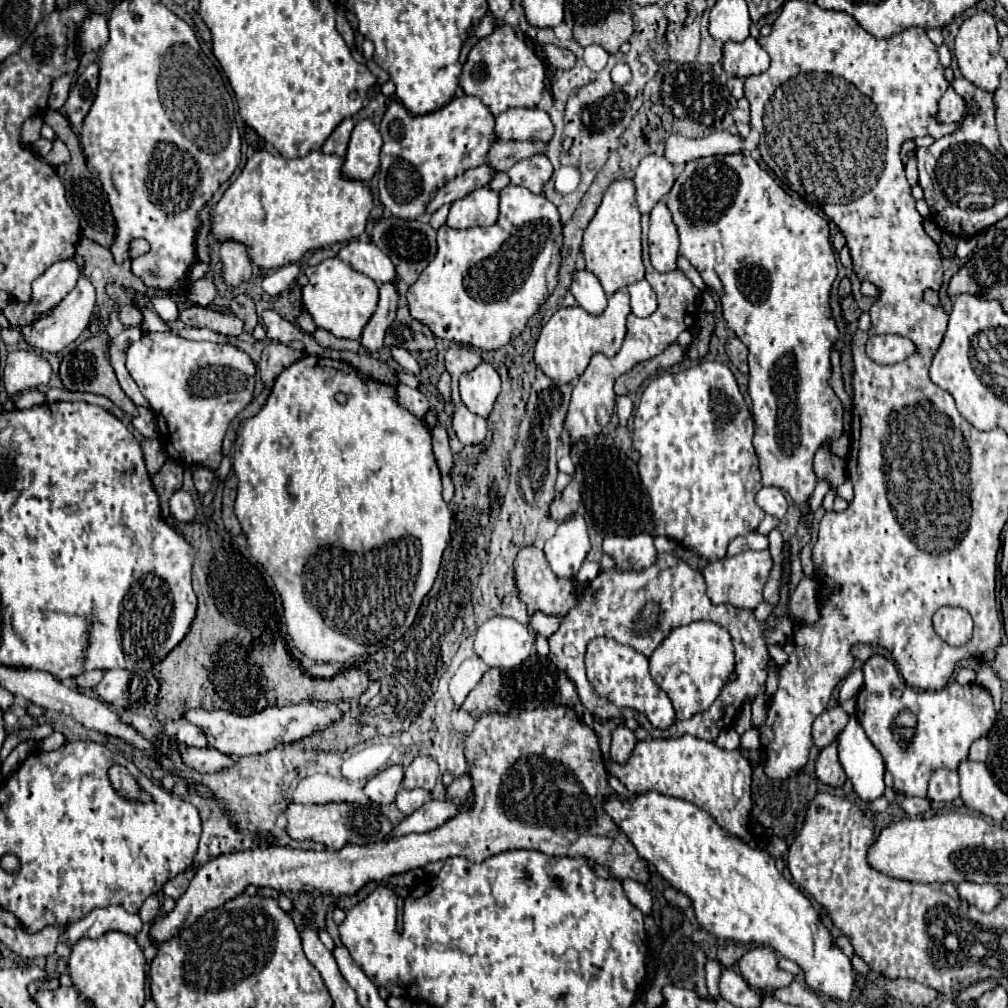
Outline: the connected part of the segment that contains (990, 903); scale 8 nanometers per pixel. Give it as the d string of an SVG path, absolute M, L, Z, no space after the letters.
M964 881L964 883L958 883L956 889L958 889L958 895L962 901L966 901L982 911L994 909L994 905L998 905L998 901L1002 899L1002 893L994 885L986 885L986 883L978 885L978 883Z

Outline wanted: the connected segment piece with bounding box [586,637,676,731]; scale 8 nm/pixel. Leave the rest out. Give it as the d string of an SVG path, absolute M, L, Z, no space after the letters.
M596 637L588 643L586 651L586 671L594 685L594 691L608 701L620 705L620 707L632 707L640 713L644 713L650 723L656 729L668 729L674 723L674 707L668 695L658 689L658 685L652 681L648 671L648 659L636 653L634 649L626 645L618 645L614 639L608 637Z

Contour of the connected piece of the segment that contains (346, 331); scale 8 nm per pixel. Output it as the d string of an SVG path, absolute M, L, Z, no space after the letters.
M338 257L324 259L316 267L306 269L308 285L302 289L302 305L312 315L316 327L322 327L336 337L358 339L364 325L372 317L378 303L378 285L364 273L352 269Z

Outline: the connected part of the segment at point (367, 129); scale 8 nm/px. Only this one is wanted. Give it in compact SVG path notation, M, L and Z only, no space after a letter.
M362 119L352 131L352 139L346 151L344 175L358 181L368 181L380 167L382 135L372 119Z

